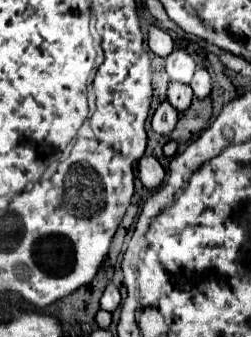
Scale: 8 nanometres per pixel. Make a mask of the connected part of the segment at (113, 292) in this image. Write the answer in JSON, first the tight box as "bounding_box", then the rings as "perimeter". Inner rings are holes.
{"bounding_box":[101,282,121,312],"perimeter":[[[109,282],[107,288],[105,288],[105,292],[103,292],[103,296],[101,296],[101,308],[113,312],[113,310],[119,306],[119,302],[121,302],[119,288],[117,288],[113,282]]]}

